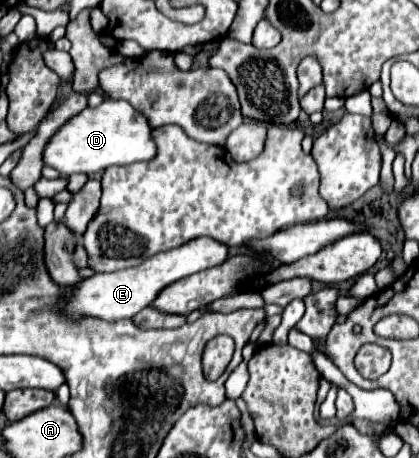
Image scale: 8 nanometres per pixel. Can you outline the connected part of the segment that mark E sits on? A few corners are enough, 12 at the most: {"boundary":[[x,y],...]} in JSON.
{"boundary":[[190,240],[142,266],[94,274],[74,318],[132,318],[172,282],[218,266],[228,248]]}

